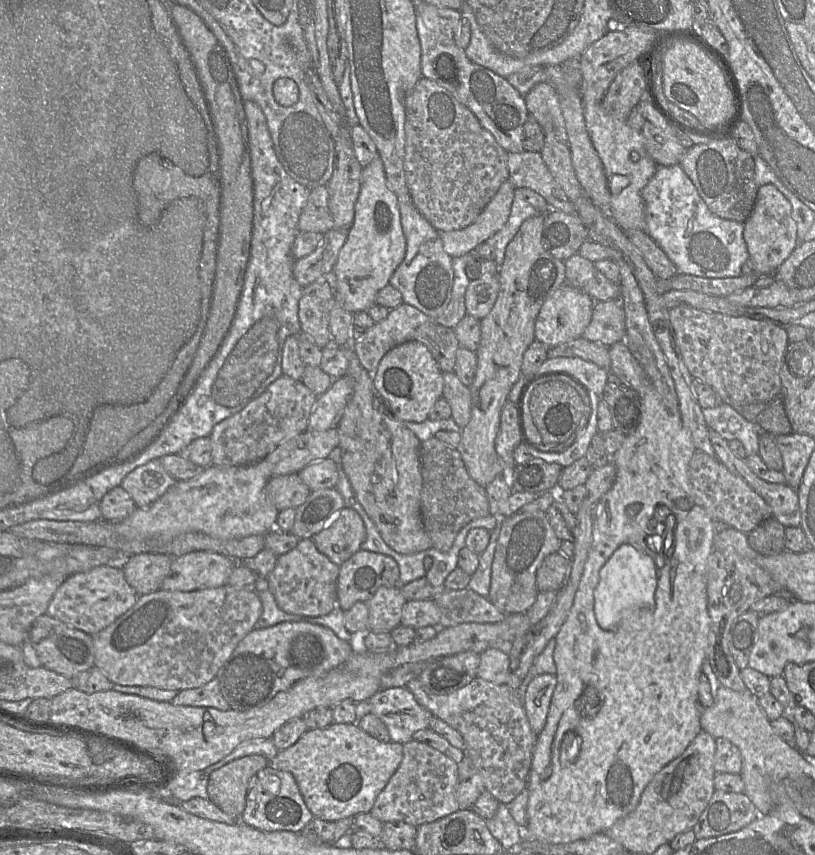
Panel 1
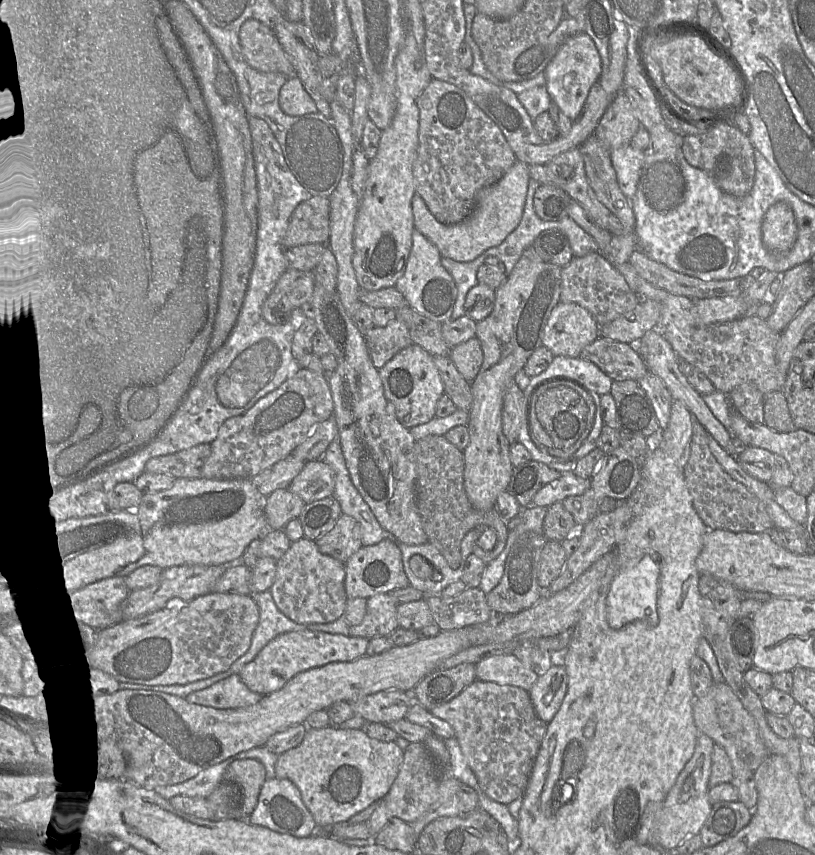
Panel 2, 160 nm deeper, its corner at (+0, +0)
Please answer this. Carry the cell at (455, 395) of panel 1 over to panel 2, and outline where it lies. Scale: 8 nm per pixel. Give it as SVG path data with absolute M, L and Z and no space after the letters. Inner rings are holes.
M433 356L444 385L444 394L448 395L457 409L470 411L473 396L471 383L459 373L450 356Z

